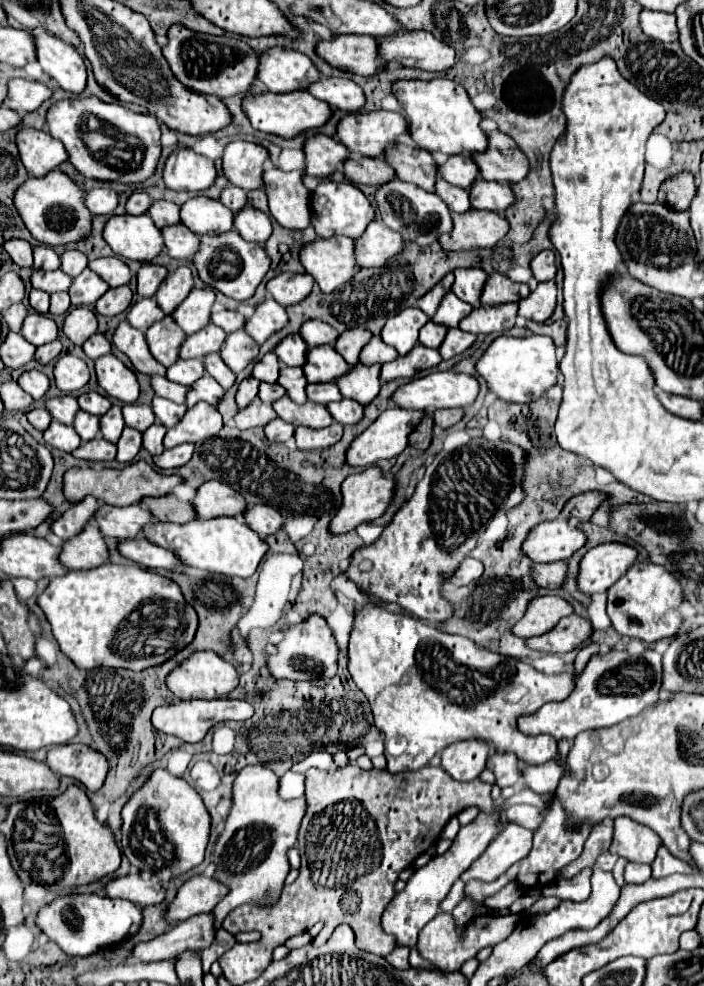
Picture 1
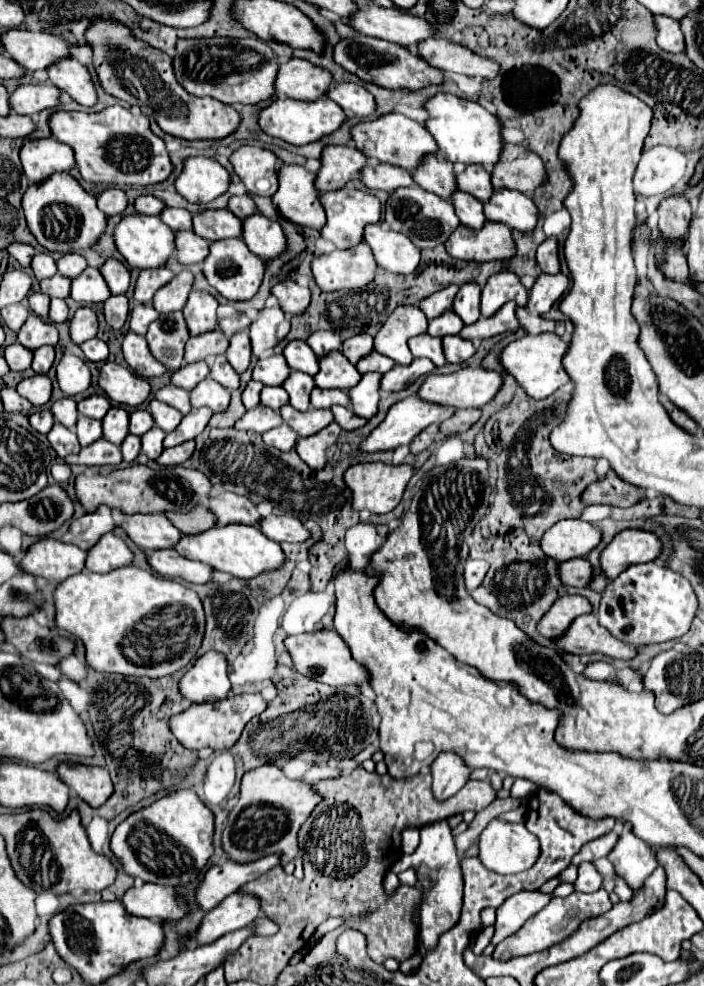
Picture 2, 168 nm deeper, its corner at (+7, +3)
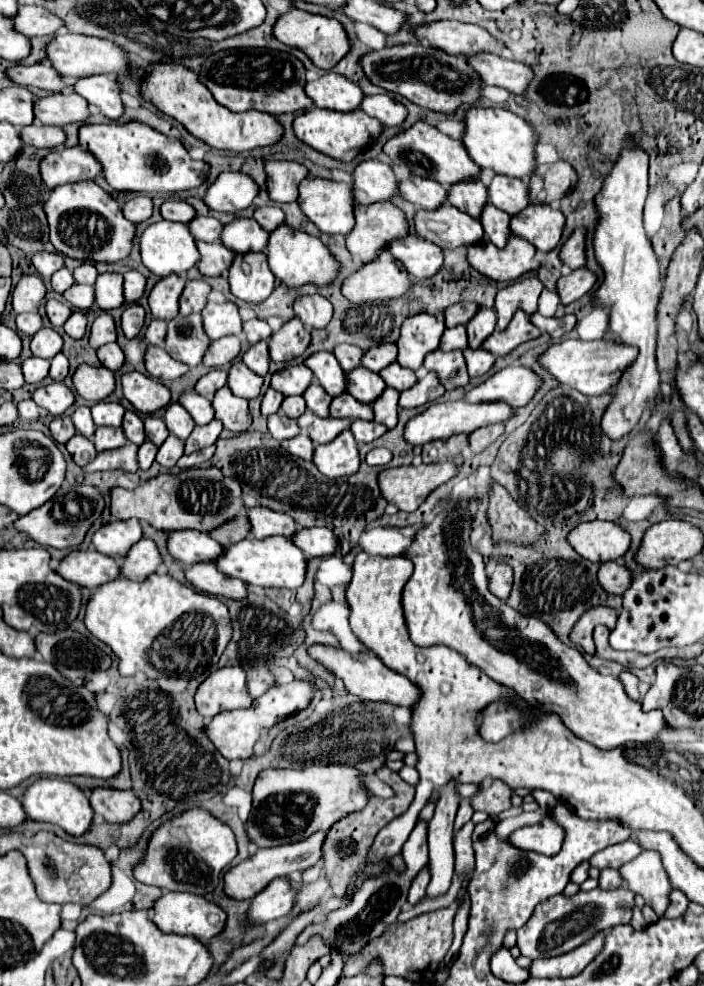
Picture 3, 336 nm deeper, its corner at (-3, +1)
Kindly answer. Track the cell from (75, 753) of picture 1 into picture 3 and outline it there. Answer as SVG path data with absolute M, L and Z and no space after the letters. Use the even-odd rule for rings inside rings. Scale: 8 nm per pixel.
M96 787L88 793L94 813L102 815L106 823L130 821L140 811L140 801L130 789Z

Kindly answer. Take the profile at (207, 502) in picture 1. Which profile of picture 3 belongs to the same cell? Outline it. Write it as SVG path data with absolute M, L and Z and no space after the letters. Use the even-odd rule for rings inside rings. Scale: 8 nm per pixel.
M252 507L246 509L246 513L250 521L250 535L256 539L264 539L270 535L292 537L292 533L296 531L292 517L288 517L286 513L276 513L268 507Z

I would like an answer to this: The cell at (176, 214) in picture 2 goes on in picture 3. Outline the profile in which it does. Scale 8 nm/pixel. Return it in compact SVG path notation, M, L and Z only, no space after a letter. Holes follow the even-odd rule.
M196 215L188 223L188 229L190 229L194 239L200 239L200 241L218 241L220 239L220 231L222 231L222 223L216 221L214 217Z

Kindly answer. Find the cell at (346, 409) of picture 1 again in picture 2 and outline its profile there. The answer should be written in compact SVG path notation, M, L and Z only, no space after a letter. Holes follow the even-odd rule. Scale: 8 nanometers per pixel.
M332 407L332 413L334 413L336 423L338 423L344 431L354 431L354 429L366 425L366 419L354 415L352 409L346 409L346 407Z

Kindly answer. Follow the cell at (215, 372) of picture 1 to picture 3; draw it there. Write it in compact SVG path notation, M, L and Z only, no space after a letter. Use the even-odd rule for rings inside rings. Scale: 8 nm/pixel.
M242 361L232 363L232 367L228 371L228 387L232 389L232 393L236 397L244 397L244 399L258 397L262 383L264 383L262 377L256 375L254 371L250 371Z

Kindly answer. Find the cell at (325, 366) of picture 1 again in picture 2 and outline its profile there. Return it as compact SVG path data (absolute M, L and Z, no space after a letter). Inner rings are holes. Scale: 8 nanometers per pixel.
M340 353L330 355L330 359L320 359L320 371L314 377L320 389L342 389L348 391L360 383L362 375L358 369Z

